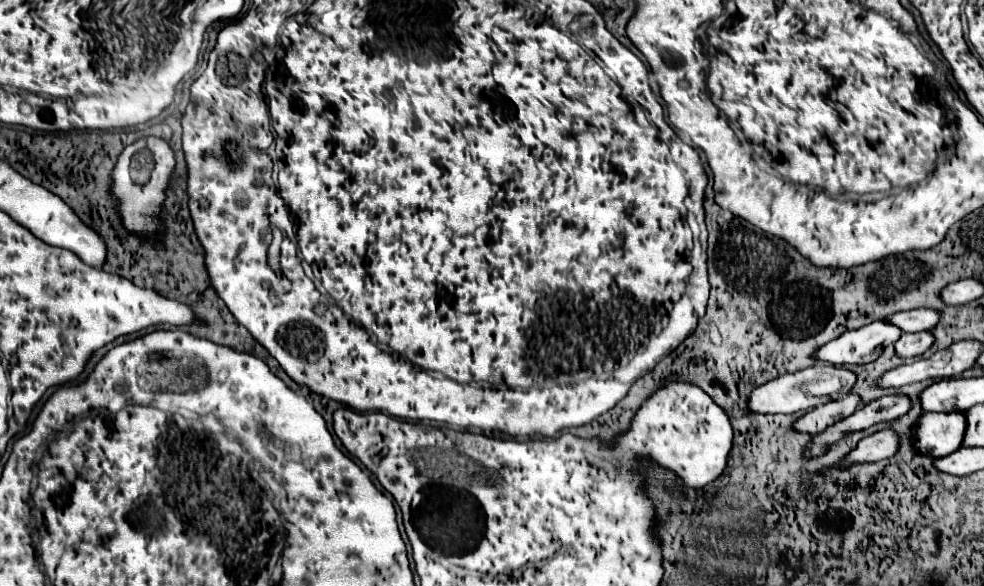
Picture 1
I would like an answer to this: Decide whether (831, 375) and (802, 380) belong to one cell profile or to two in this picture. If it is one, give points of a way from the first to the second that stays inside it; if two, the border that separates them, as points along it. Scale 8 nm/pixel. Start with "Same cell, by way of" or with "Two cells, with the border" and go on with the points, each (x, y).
Same cell, by way of (817, 376)

